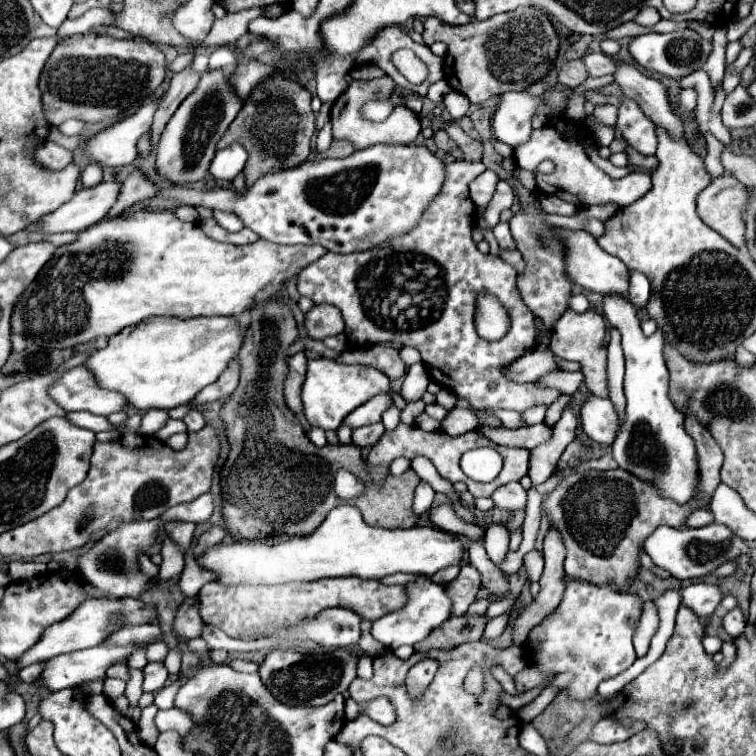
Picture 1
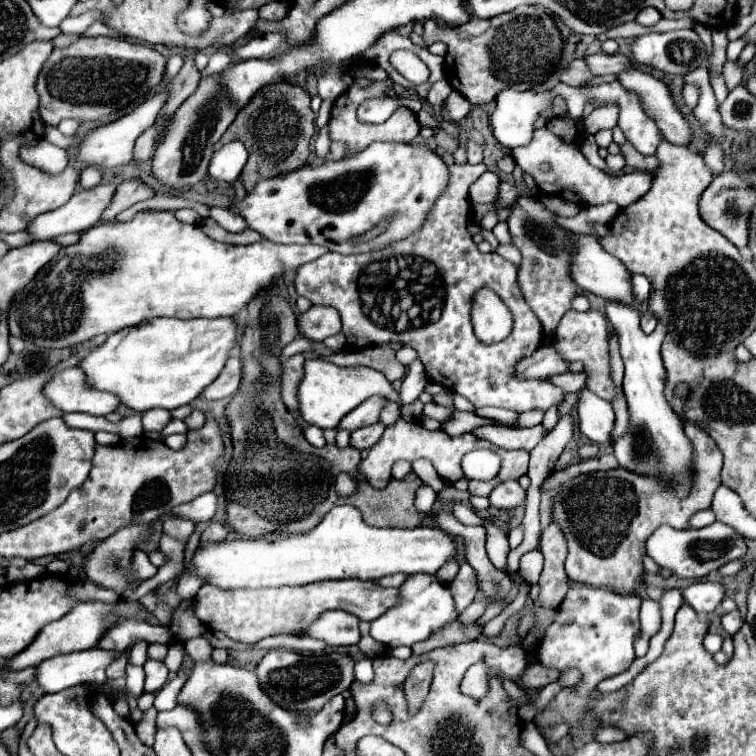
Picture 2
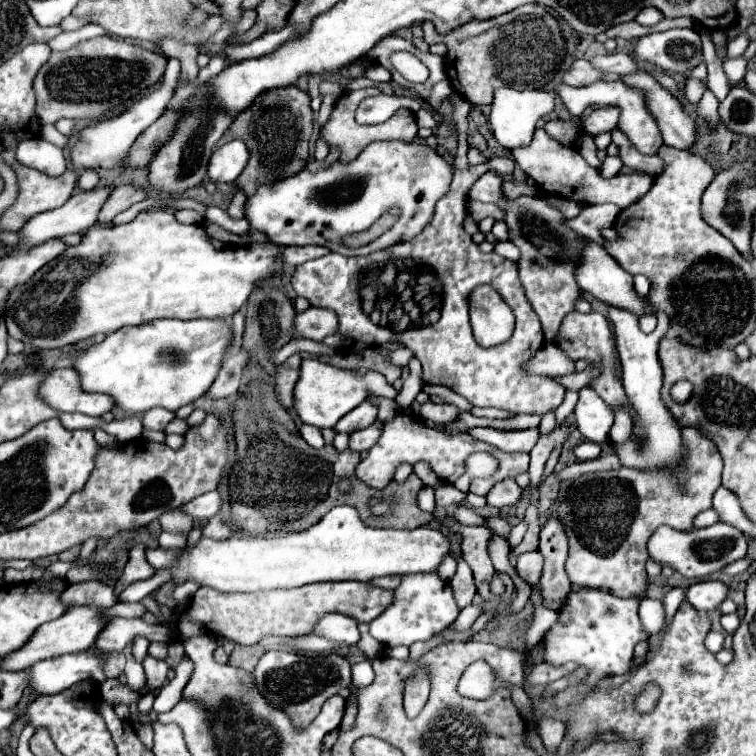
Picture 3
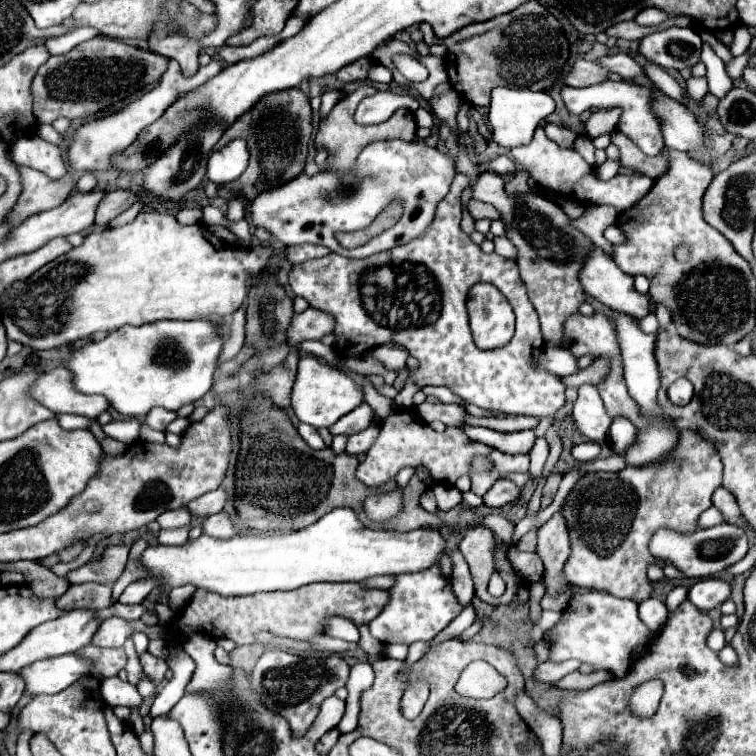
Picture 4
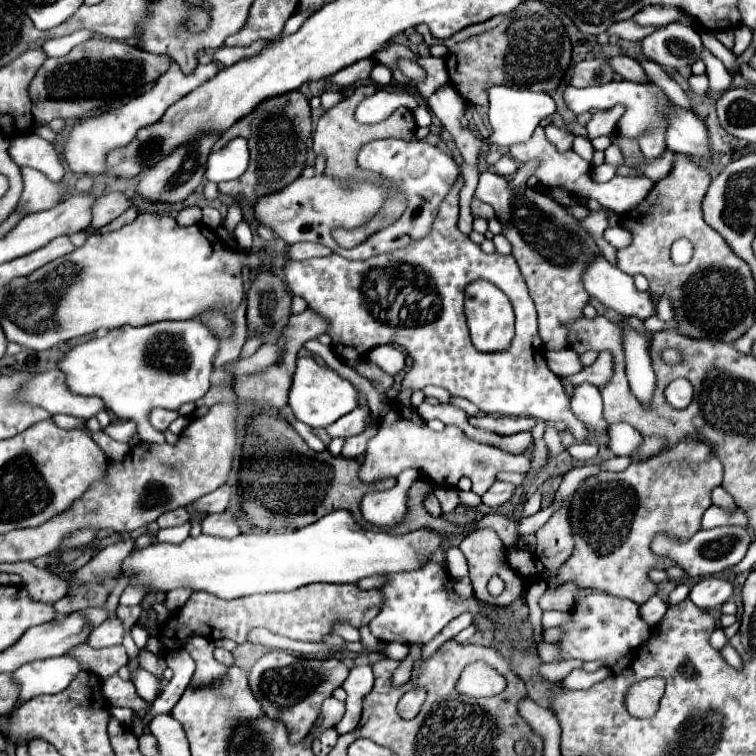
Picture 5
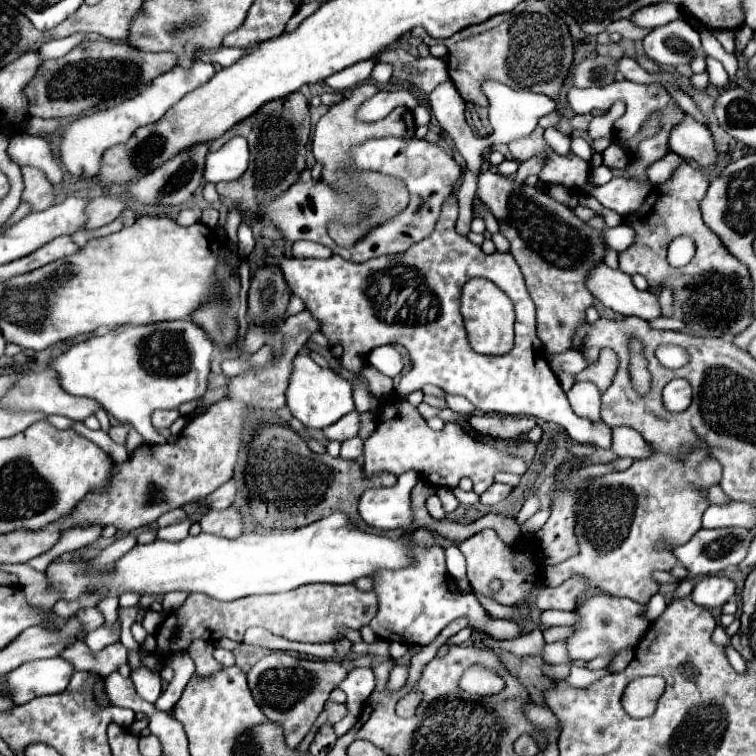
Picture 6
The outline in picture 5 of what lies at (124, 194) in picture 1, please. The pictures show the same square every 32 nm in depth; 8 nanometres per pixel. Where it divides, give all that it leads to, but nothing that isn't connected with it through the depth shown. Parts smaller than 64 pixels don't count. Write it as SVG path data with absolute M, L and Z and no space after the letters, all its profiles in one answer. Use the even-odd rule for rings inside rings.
M104 194L94 202L90 228L102 228L110 224L116 216L120 216L130 206L130 200L124 194Z

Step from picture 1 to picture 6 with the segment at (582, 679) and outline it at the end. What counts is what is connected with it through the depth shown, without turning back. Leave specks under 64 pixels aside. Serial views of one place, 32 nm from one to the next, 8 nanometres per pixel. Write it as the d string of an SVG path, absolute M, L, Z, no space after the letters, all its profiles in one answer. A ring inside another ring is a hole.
M598 594L584 600L578 606L578 612L580 612L580 622L576 624L576 632L568 638L568 652L570 658L574 660L588 662L610 650L618 654L622 650L622 642L630 642L634 636L638 636L640 640L648 628L644 604L638 604L630 598L614 598L608 594Z

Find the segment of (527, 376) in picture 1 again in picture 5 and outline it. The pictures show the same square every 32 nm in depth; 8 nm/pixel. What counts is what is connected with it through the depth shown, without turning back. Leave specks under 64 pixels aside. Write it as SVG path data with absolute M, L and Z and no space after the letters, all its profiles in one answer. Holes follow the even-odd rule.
M566 348L560 352L546 352L544 360L548 364L548 368L556 374L556 376L572 376L576 372L582 370L582 362L580 362L580 354L576 354L574 350Z

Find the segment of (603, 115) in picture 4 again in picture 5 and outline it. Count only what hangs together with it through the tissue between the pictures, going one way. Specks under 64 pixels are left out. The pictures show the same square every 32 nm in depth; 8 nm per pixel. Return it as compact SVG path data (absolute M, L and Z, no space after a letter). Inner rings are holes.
M608 110L595 113L586 126L590 140L598 136L612 136L616 130L616 116Z

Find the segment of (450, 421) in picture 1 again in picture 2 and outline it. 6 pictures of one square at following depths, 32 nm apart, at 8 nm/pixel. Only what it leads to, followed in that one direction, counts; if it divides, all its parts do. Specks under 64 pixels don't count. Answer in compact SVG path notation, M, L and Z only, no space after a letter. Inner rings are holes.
M456 410L454 416L448 422L442 424L442 430L448 432L450 436L458 436L458 434L470 432L470 430L474 430L478 426L486 426L486 424L490 424L490 426L504 426L498 420L488 420L488 418L480 418L480 416L472 414L472 412L460 412L460 410Z

